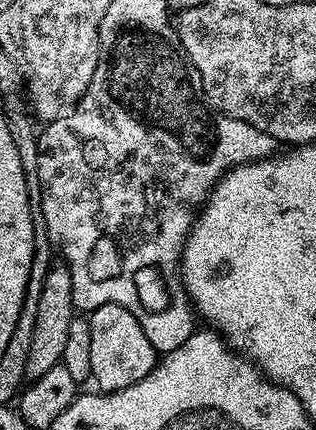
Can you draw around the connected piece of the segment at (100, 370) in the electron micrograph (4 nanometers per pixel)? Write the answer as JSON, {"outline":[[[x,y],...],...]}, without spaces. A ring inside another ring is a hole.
{"outline":[[[108,303],[99,305],[88,312],[91,329],[91,379],[97,382],[96,390],[104,393],[127,389],[127,385],[135,385],[135,381],[143,381],[147,373],[157,366],[159,352],[147,341],[147,333],[143,333],[143,325],[123,309],[123,305]]]}

